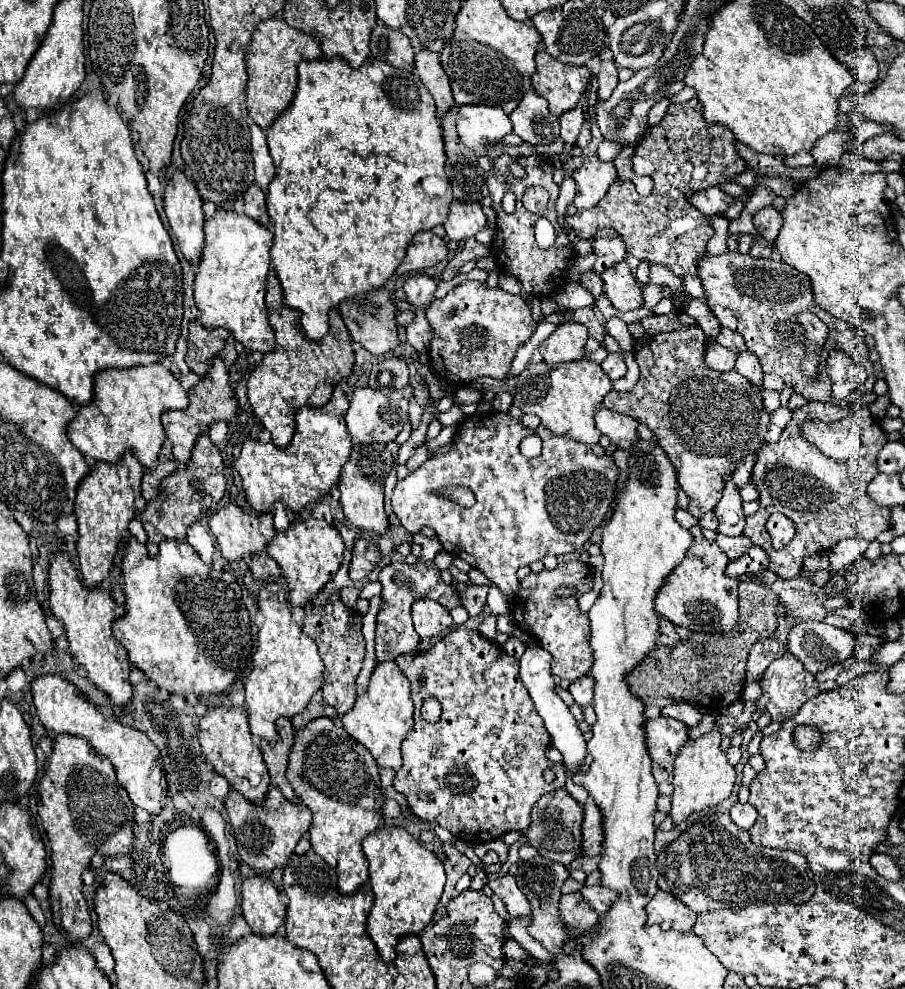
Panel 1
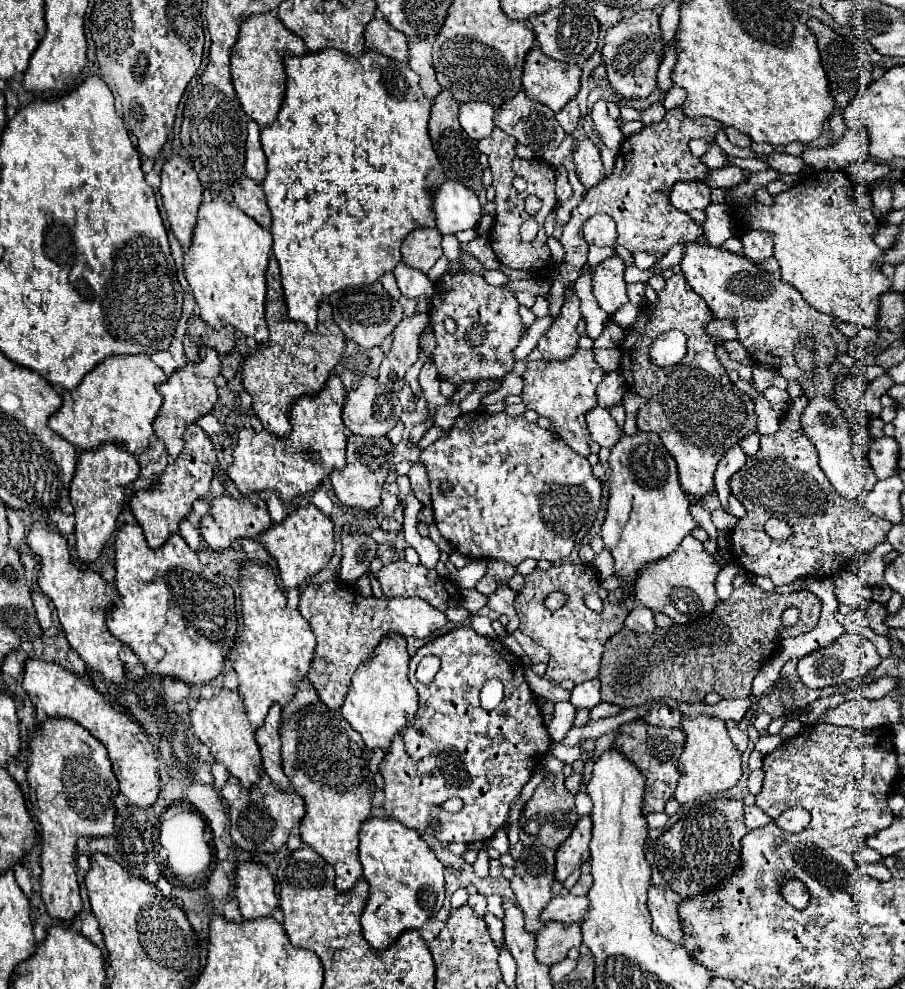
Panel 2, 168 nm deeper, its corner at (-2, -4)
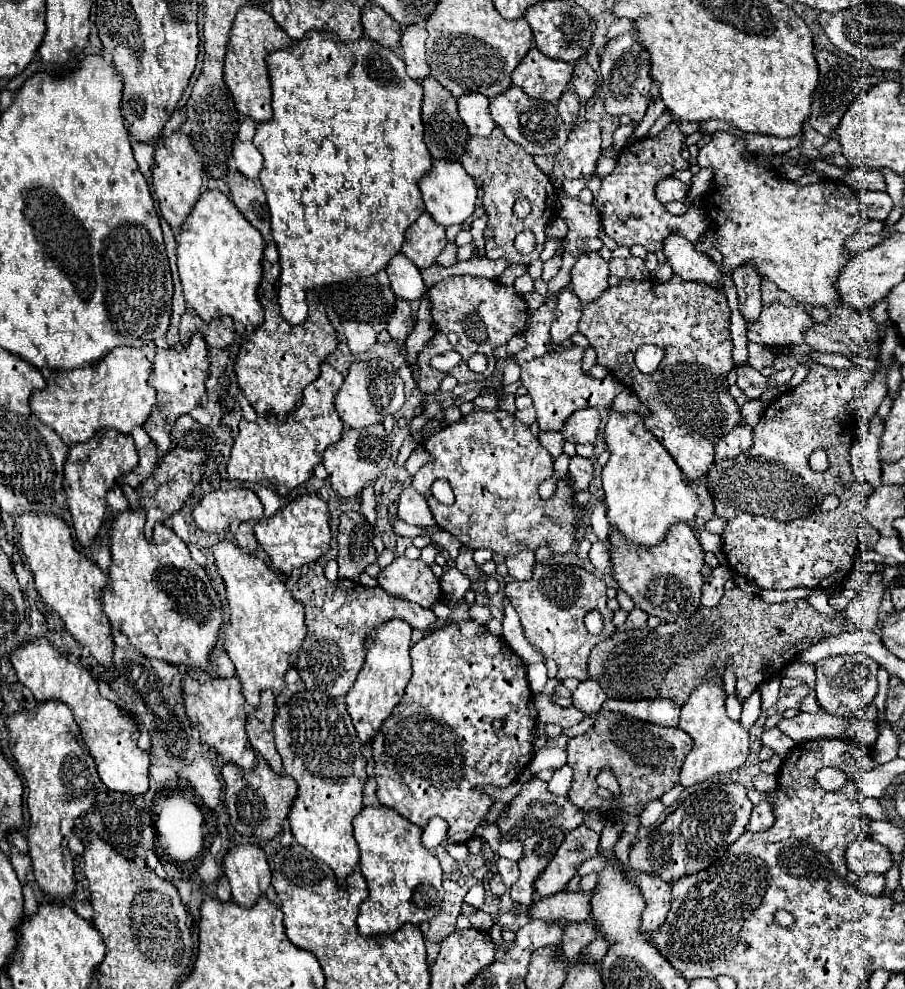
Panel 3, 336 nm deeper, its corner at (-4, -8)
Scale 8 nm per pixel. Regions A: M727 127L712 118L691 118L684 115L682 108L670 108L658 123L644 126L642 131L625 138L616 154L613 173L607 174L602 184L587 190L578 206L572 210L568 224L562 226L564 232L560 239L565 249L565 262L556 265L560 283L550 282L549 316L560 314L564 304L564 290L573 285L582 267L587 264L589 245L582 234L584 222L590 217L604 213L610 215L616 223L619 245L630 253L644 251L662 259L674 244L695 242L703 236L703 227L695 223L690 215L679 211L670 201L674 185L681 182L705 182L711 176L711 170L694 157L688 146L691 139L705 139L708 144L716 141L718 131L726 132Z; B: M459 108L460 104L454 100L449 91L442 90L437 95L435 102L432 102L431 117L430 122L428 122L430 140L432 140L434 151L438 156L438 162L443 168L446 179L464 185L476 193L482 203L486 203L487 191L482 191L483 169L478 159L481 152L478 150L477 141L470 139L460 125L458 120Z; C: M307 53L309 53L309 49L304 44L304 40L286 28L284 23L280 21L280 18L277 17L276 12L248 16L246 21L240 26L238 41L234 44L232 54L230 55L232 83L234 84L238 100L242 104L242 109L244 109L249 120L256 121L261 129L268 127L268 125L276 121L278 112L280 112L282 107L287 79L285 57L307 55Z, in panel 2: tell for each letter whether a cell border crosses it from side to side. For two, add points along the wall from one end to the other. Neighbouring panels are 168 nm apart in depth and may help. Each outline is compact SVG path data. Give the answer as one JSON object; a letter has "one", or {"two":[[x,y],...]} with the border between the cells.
{"A":"one","B":"one","C":"one"}

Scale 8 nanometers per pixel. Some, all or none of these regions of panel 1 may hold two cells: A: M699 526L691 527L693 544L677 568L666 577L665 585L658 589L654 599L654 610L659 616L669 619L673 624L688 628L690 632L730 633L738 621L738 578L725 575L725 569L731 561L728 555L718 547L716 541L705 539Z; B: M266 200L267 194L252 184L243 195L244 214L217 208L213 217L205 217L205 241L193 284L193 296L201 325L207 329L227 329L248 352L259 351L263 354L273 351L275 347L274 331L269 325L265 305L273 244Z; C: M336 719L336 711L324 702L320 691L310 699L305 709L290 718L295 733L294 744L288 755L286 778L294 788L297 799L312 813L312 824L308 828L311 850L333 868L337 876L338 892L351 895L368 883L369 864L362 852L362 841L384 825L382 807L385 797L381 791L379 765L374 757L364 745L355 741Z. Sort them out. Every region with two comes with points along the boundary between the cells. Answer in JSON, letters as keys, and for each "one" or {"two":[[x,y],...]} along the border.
{"A":"one","B":{"two":[[244,214],[259,224],[271,228]]},"C":{"two":[[335,720],[328,716],[317,716],[302,728],[295,730]]}}

